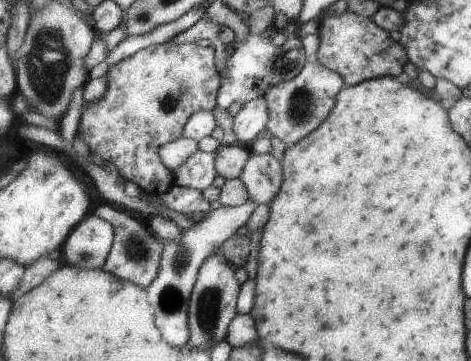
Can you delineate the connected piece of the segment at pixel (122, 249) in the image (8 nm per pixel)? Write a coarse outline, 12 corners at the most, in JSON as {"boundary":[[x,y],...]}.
{"boundary":[[115,203],[93,213],[115,227],[103,268],[147,288],[165,240]]}

